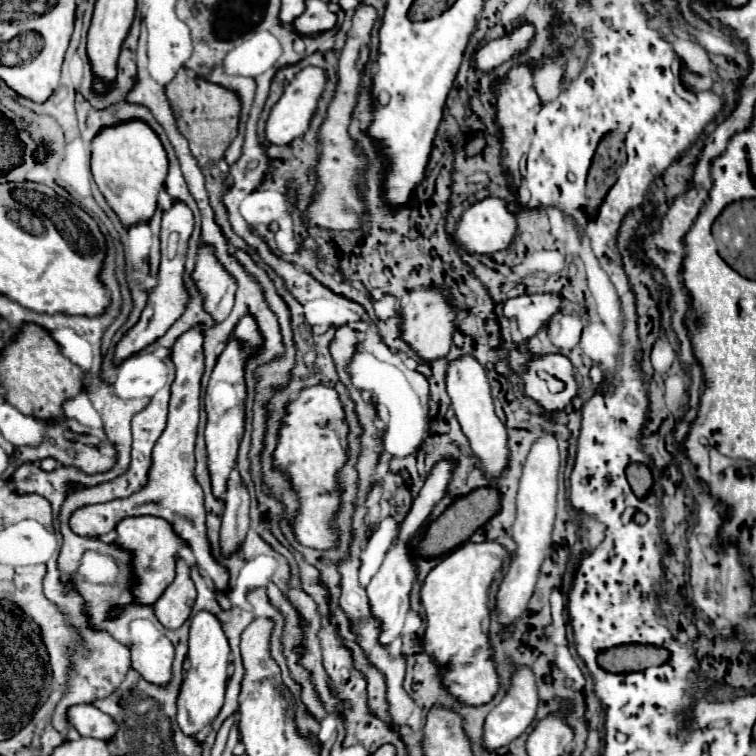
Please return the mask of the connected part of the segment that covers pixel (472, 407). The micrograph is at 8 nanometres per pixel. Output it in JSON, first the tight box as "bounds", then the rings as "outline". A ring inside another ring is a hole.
{"bounds":[446,355,508,483],"outline":[[[460,355],[452,361],[448,361],[446,367],[446,391],[452,401],[452,409],[456,411],[456,417],[462,425],[462,431],[470,439],[474,455],[480,459],[480,467],[486,477],[496,483],[502,469],[508,465],[508,447],[506,447],[506,427],[500,423],[500,419],[494,413],[492,395],[490,395],[490,383],[484,367],[474,359],[474,355]]]}

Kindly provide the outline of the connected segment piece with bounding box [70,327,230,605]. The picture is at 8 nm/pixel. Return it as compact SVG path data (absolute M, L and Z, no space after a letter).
M192 327L186 331L172 347L172 361L176 365L176 379L172 383L170 397L170 417L168 425L158 439L152 451L152 469L148 477L148 485L126 499L116 499L102 505L88 505L74 511L70 517L70 527L76 535L82 537L100 537L116 529L116 525L134 515L152 515L162 517L172 523L174 531L188 541L190 549L196 555L196 563L200 571L206 575L208 587L214 591L216 599L226 605L226 595L230 591L230 573L222 563L214 557L212 545L206 529L206 509L204 509L204 493L194 475L194 443L198 429L198 413L200 413L200 379L204 375L204 331L200 327Z

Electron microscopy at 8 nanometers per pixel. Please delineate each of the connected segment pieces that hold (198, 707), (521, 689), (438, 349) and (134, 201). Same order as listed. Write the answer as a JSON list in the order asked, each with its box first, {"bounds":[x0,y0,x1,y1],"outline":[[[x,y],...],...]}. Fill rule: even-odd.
[{"bounds":[178,611,230,735],"outline":[[[200,611],[194,615],[190,625],[190,641],[188,641],[188,659],[192,669],[184,675],[184,687],[178,697],[178,725],[186,735],[196,735],[202,727],[210,725],[222,703],[228,685],[228,665],[230,665],[230,645],[226,633],[222,629],[220,619],[210,611]]]},{"bounds":[484,667,538,751],"outline":[[[520,667],[516,669],[514,677],[512,677],[512,687],[508,691],[508,695],[502,699],[500,705],[496,705],[486,721],[484,721],[484,743],[486,743],[486,749],[494,751],[510,741],[514,741],[516,737],[520,737],[526,727],[534,721],[534,715],[536,715],[536,705],[538,705],[538,693],[536,693],[536,683],[534,683],[534,675],[528,667]]]},{"bounds":[400,285,458,361],"outline":[[[430,285],[430,287],[420,287],[412,293],[408,293],[404,297],[404,301],[400,301],[400,315],[402,315],[402,339],[406,343],[410,343],[418,355],[426,361],[434,361],[440,357],[446,357],[452,345],[452,333],[456,329],[454,321],[458,317],[458,307],[454,307],[454,303],[450,303],[450,291],[446,287],[440,285]]]},{"bounds":[92,119,168,227],"outline":[[[142,119],[120,121],[102,127],[92,139],[92,175],[110,207],[126,227],[150,221],[156,211],[158,193],[168,173],[168,157],[160,137]]]}]

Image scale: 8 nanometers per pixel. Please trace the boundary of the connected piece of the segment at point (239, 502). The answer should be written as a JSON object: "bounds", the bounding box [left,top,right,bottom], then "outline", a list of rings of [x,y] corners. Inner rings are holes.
{"bounds":[220,479,250,553],"outline":[[[228,479],[224,495],[224,517],[220,529],[224,553],[232,553],[244,541],[248,531],[248,511],[250,511],[250,495],[246,485],[242,481]]]}

